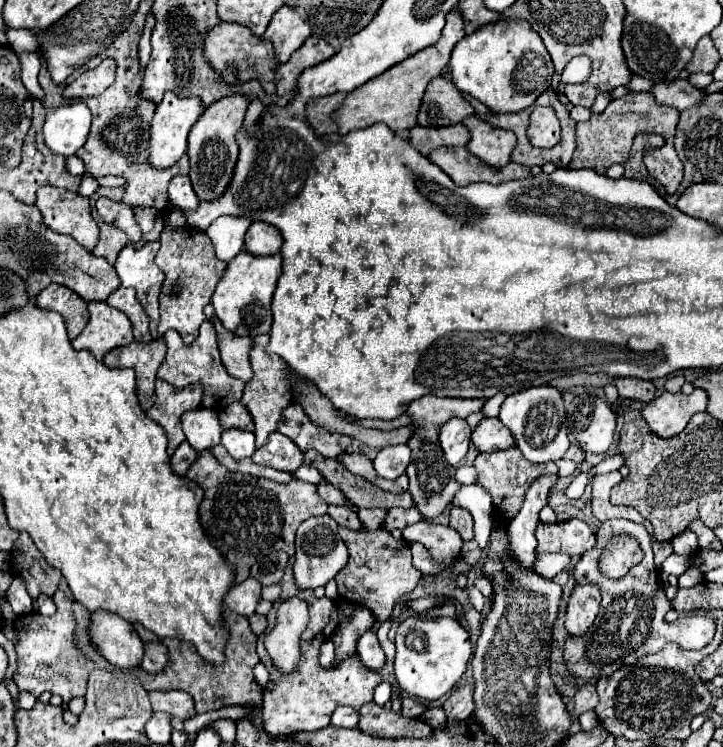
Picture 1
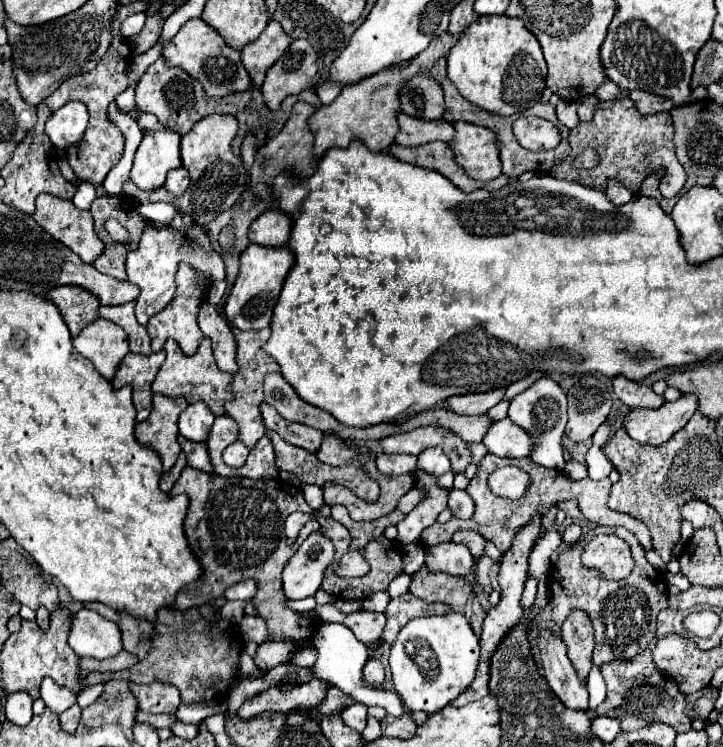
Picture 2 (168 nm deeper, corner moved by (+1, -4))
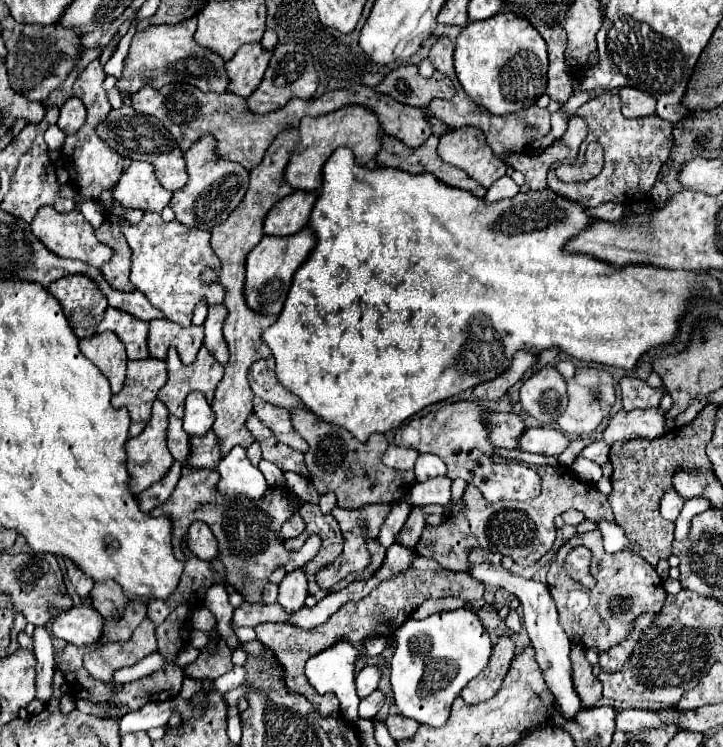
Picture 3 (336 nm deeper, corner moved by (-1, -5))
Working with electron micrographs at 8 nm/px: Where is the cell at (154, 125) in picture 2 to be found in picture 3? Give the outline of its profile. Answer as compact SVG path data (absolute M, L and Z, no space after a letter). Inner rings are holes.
M205 135L199 141L195 141L191 149L183 155L187 163L185 169L189 179L185 187L181 187L179 191L173 191L171 209L175 213L175 219L179 223L185 223L187 227L211 229L215 223L223 223L223 219L227 219L227 215L241 203L247 191L249 171L239 163L229 163L219 159L213 147L215 147L215 139Z

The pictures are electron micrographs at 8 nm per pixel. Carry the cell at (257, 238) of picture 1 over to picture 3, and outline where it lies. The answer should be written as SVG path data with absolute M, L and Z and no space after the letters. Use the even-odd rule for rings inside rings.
M293 191L275 203L265 219L265 235L285 237L301 231L309 223L317 195L317 191Z

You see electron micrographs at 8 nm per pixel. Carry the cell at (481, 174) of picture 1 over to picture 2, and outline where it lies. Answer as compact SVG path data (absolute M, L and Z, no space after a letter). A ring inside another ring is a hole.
M429 142L429 144L417 146L417 148L401 148L401 146L393 144L389 148L389 152L395 158L401 158L403 162L417 164L421 168L429 168L429 170L435 170L435 172L443 174L445 178L449 178L463 192L473 192L477 188L497 190L497 188L503 188L509 182L509 178L505 174L501 174L499 178L489 180L489 182L469 178L465 174L465 170L455 162L453 150L449 150L449 144L445 144L445 142Z

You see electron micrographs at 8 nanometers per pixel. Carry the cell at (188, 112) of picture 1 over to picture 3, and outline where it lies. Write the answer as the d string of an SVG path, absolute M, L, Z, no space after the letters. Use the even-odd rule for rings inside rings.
M133 161L123 171L111 195L123 209L161 213L169 205L173 193L163 189L163 185L155 179L151 163Z

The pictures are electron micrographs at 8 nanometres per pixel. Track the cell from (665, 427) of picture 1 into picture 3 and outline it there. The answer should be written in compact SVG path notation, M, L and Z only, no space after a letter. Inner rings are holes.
M659 409L647 411L617 411L607 429L603 431L603 441L607 445L625 443L631 439L657 439L665 435L665 415Z

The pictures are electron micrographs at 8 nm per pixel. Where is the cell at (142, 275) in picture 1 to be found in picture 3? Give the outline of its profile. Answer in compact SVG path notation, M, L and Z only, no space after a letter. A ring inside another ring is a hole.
M145 213L139 223L129 223L123 215L121 219L121 231L133 251L133 265L131 265L131 283L137 291L141 291L151 305L163 311L163 315L181 327L191 325L193 309L201 299L207 301L207 305L219 305L224 300L224 288L219 285L203 285L199 275L203 269L213 267L219 269L219 259L213 253L209 245L209 231L191 229L185 227L179 221L165 223L161 215L157 213Z

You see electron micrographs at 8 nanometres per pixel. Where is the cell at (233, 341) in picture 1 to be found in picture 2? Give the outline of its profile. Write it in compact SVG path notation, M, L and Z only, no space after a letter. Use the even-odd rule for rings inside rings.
M207 302L201 306L199 328L213 342L213 354L215 354L219 370L227 372L227 374L237 374L237 370L239 370L237 354L235 354L237 342L233 338L233 330L229 328L227 320L217 310L217 306L211 306Z

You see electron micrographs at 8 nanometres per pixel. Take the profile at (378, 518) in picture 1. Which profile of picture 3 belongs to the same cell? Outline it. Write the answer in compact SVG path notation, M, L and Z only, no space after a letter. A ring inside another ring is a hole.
M437 477L429 479L425 483L415 483L411 493L407 495L409 505L449 505L451 501L451 479L449 477Z

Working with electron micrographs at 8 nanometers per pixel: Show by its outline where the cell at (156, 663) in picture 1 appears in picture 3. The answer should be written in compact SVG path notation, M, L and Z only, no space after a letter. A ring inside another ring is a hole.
M107 579L107 583L95 583L93 589L89 591L89 599L103 617L111 617L127 603L125 593L117 583L111 583L111 579Z

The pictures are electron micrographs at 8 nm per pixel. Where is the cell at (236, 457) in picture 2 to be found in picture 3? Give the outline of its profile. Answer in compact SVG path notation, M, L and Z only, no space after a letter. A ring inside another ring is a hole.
M243 447L231 449L229 455L223 457L217 465L217 471L221 477L217 483L217 493L225 499L235 499L243 495L251 501L259 501L269 489L263 473L251 465Z

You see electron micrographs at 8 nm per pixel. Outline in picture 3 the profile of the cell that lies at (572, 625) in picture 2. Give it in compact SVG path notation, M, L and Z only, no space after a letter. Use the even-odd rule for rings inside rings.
M575 641L573 649L571 649L571 665L573 665L573 675L571 675L573 677L573 687L575 687L575 693L581 699L583 709L595 707L601 699L601 683L593 675L591 665L585 659L579 641Z

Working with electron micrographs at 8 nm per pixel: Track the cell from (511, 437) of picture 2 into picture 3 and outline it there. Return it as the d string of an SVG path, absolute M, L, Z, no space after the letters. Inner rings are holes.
M551 427L527 429L519 441L523 451L539 453L539 455L559 455L569 445L569 437Z

